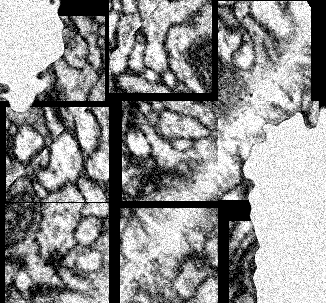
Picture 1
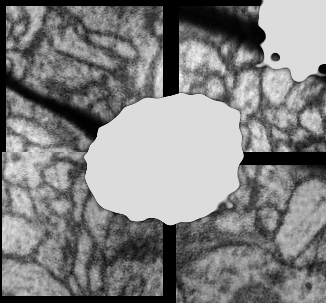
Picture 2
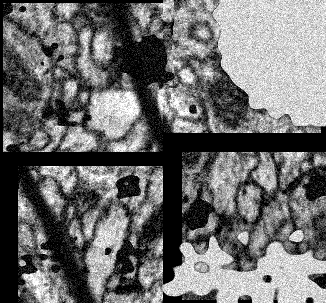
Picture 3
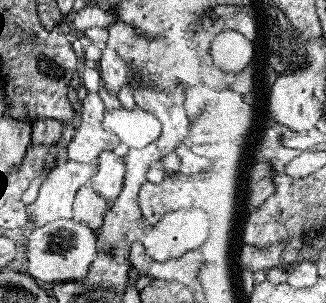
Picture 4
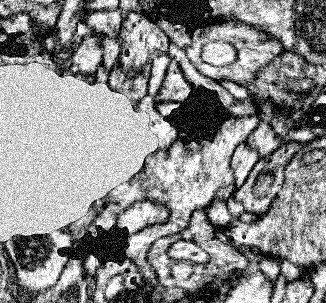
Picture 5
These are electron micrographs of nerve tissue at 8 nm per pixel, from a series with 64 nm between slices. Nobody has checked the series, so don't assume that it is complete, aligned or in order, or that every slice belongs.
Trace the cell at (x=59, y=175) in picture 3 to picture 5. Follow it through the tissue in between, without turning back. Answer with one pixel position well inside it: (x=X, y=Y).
(x=245, y=164)

